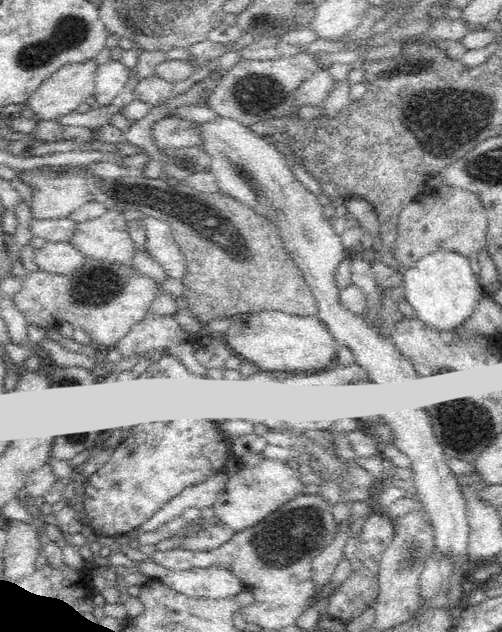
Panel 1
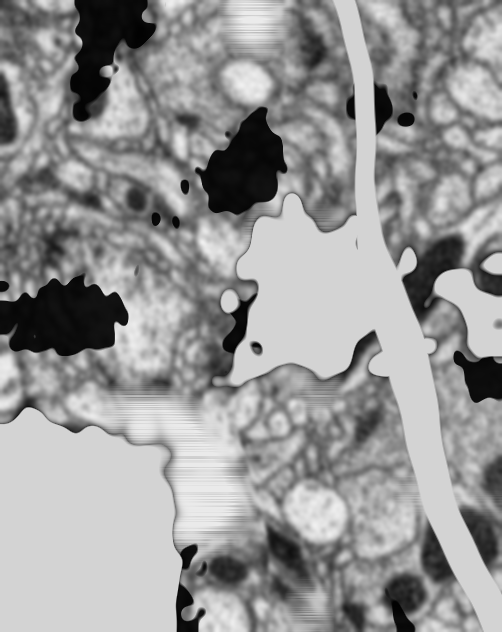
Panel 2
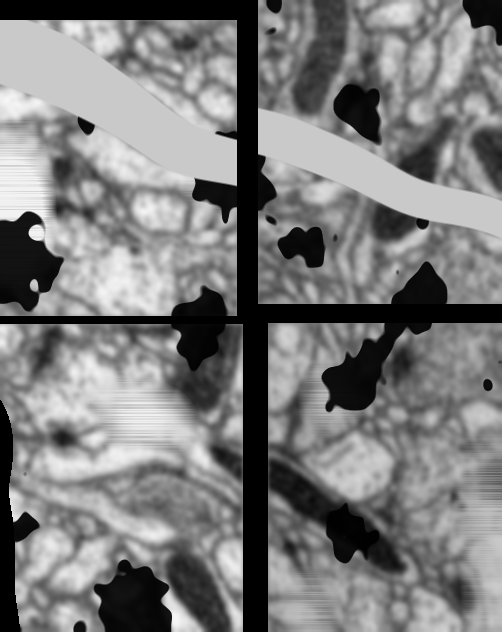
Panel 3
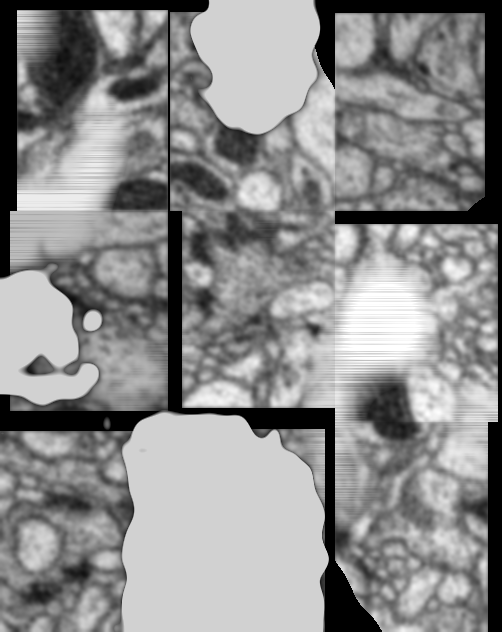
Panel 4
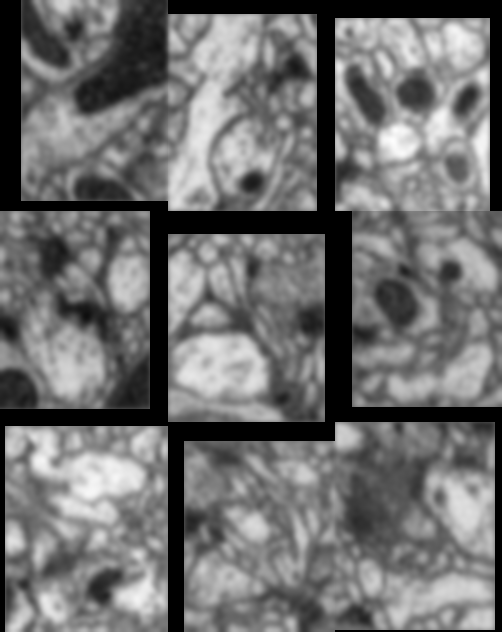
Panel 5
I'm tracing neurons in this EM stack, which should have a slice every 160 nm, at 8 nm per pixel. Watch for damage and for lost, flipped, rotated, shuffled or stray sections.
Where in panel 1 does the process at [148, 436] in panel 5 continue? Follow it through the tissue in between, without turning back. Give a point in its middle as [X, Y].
[155, 91]

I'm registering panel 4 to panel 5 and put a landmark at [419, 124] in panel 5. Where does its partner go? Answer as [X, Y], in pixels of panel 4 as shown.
[247, 177]

